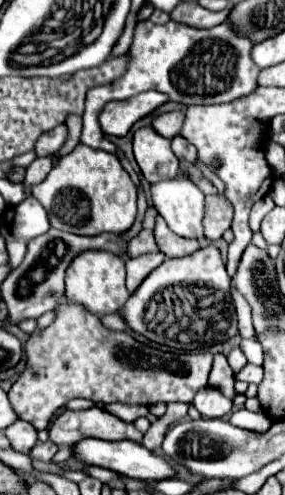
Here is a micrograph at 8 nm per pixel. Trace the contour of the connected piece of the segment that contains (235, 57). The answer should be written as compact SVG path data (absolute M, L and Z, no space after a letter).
M141 21L135 27L133 41L127 51L129 61L127 61L125 75L109 83L109 87L93 87L93 91L89 91L87 95L81 143L95 147L95 149L105 149L117 155L133 183L138 187L141 184L140 178L128 159L119 155L117 147L111 141L107 141L99 129L97 115L103 109L103 105L109 101L119 101L119 99L139 95L143 91L165 93L169 95L169 101L181 103L185 107L229 103L257 89L259 69L251 59L251 47L253 47L251 39L247 35L237 33L229 21L217 27L211 27L211 29L189 27L189 25L181 25L175 21L167 21L165 25Z

